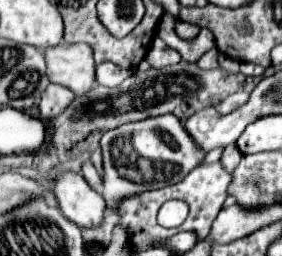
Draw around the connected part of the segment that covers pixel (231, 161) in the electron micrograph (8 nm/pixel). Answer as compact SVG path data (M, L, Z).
M230 144L230 146L226 146L226 148L224 148L224 154L222 154L220 162L222 162L222 166L224 166L228 172L232 172L232 168L234 168L234 166L238 166L240 158L242 158L242 154L238 152L236 144Z

